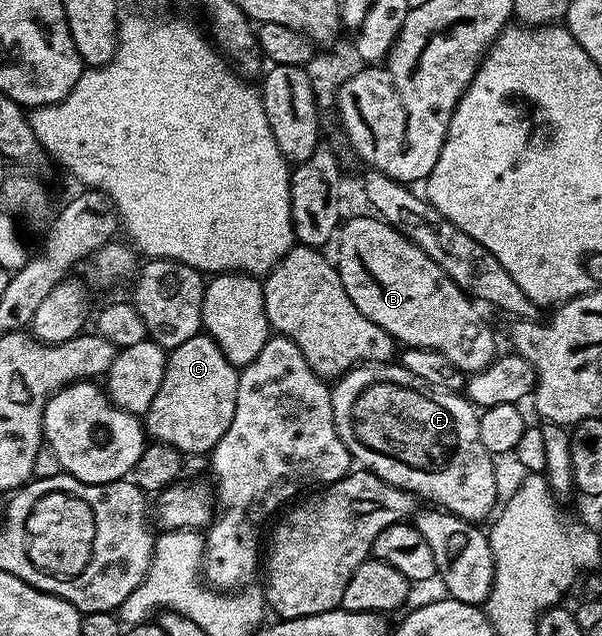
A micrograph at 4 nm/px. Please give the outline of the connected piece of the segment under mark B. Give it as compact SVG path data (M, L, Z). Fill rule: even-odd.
M368 214L357 215L354 219L346 218L340 224L339 238L336 240L336 243L338 243L335 266L341 275L343 289L347 289L347 297L351 297L351 301L355 301L355 309L359 309L359 313L363 313L363 317L375 321L375 325L379 325L384 329L398 344L404 345L405 347L435 349L435 353L443 353L443 357L447 357L447 361L451 361L454 368L462 373L472 373L488 367L498 354L497 339L493 336L492 329L485 324L484 317L481 316L480 309L482 310L482 308L470 296L461 291L459 285L455 285L455 281L451 281L451 277L447 277L447 273L443 273L443 269L439 269L439 265L435 265L435 261L431 261L431 257L427 257L427 253L423 253L423 249L419 249L419 245L415 245L406 235L396 231L390 223L385 222L384 219L378 217L376 214Z

